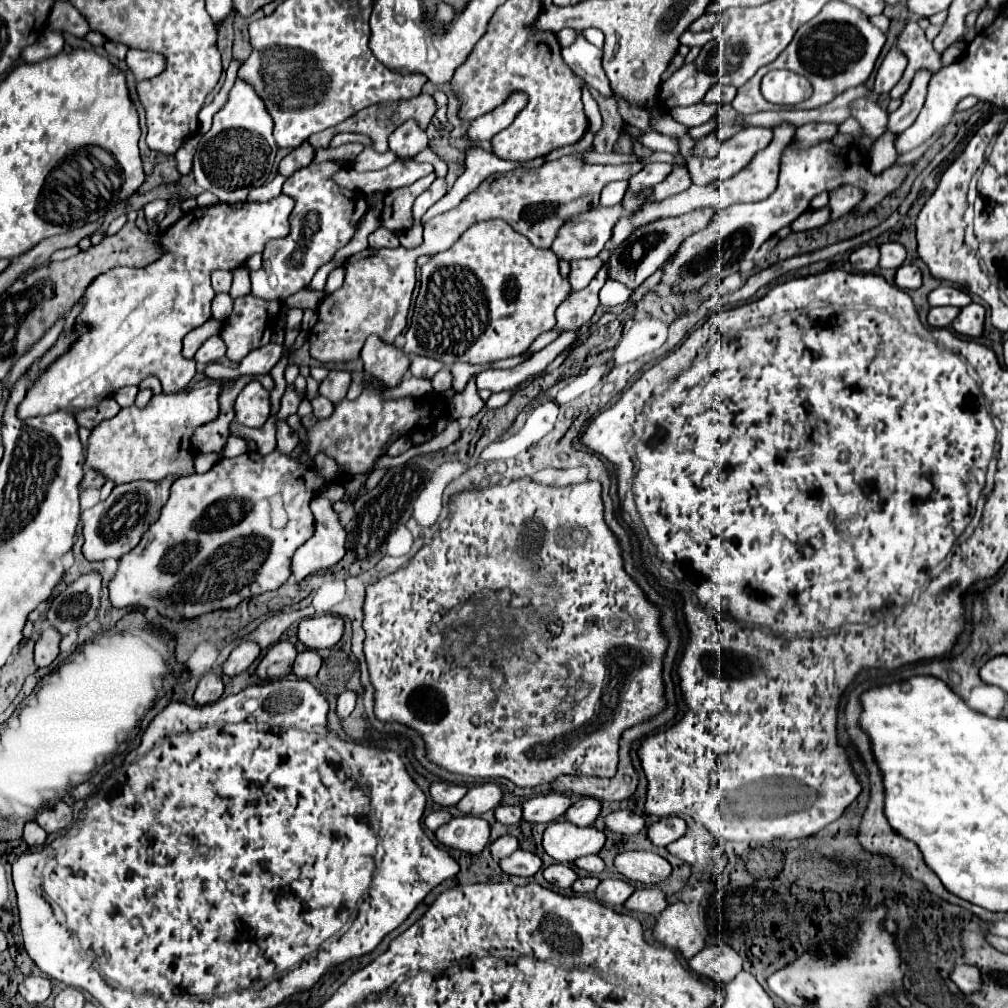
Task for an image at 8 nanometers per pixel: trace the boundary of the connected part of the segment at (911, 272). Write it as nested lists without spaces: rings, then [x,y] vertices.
[[[901,265],[895,273],[895,283],[901,289],[917,289],[921,285],[921,271],[915,265]]]

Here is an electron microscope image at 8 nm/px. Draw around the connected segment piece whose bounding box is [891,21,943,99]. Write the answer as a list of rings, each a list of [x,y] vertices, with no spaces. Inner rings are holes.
[[[909,21],[905,25],[905,29],[897,37],[895,45],[907,57],[907,69],[905,69],[901,81],[891,91],[893,99],[901,99],[907,93],[911,79],[915,77],[915,73],[919,69],[927,69],[927,71],[935,73],[943,67],[943,61],[941,61],[941,53],[935,51],[933,43],[925,39],[925,31],[919,27],[917,21]]]

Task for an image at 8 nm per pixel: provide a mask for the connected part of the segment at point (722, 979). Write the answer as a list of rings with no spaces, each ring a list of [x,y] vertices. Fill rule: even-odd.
[[[729,945],[705,946],[691,961],[689,967],[697,975],[709,977],[715,983],[727,985],[741,971],[741,957]]]

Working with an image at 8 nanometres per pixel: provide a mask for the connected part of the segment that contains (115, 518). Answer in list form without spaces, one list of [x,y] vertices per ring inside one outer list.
[[[163,479],[161,483],[151,481],[133,481],[117,485],[111,495],[97,503],[91,509],[81,513],[81,527],[83,527],[83,555],[87,561],[105,561],[105,559],[119,559],[129,553],[147,531],[151,523],[159,519],[159,511],[169,497],[171,479]]]

